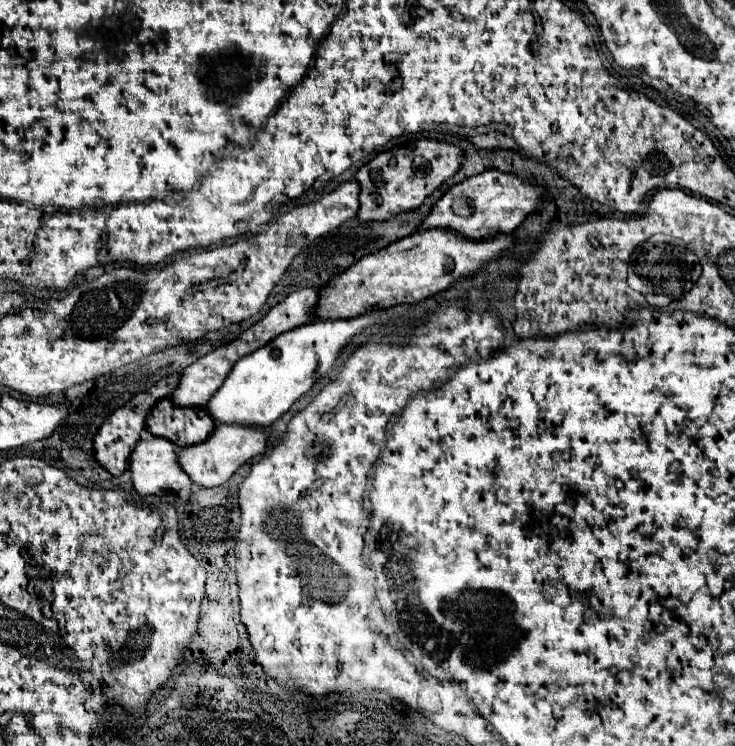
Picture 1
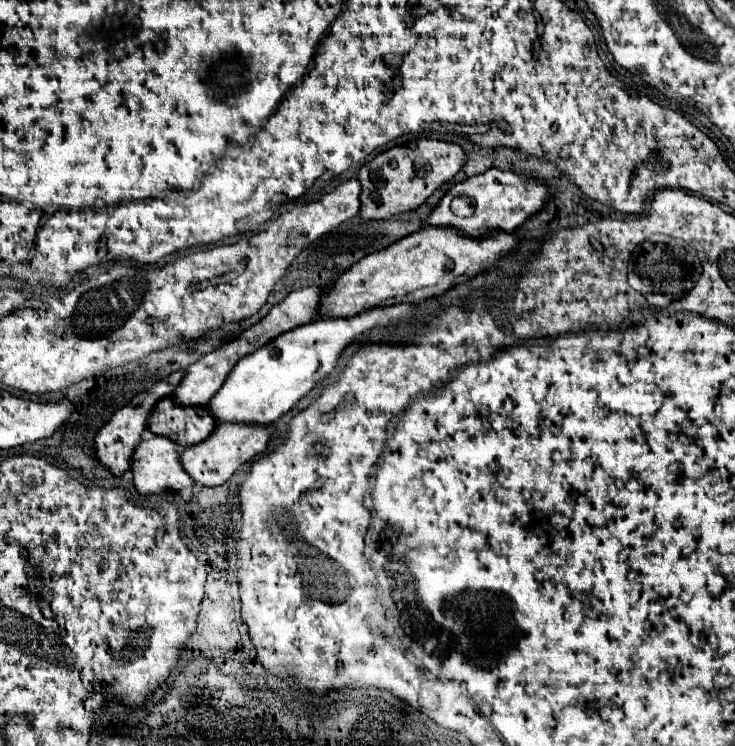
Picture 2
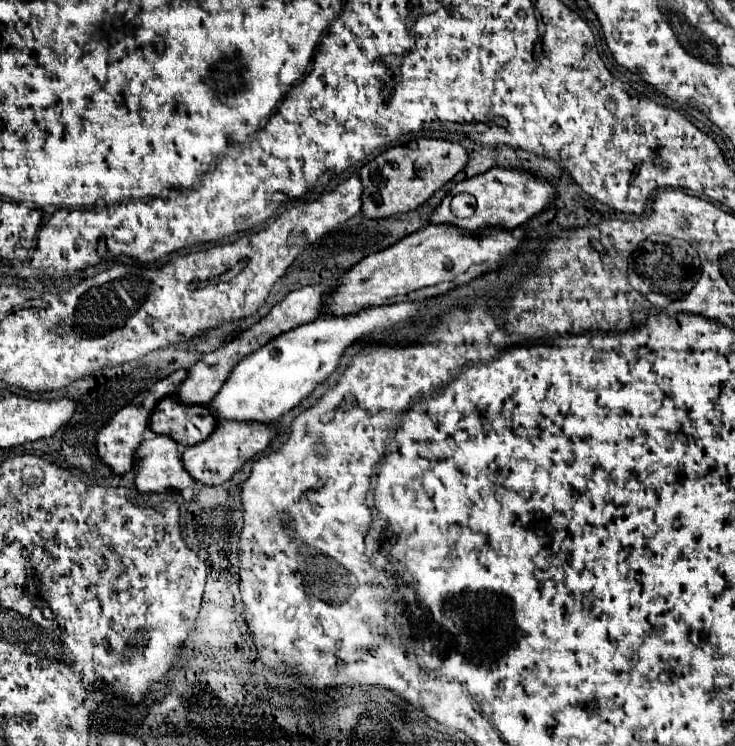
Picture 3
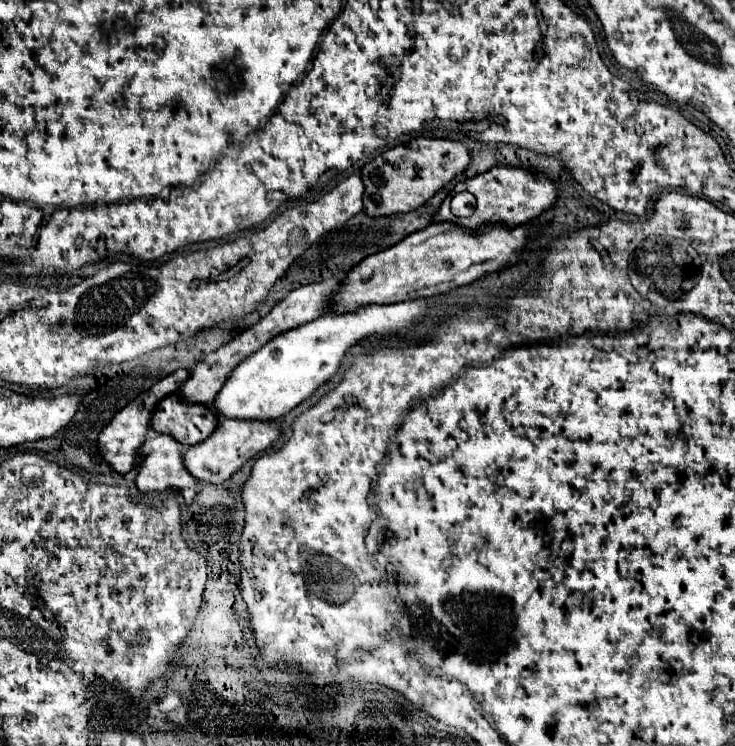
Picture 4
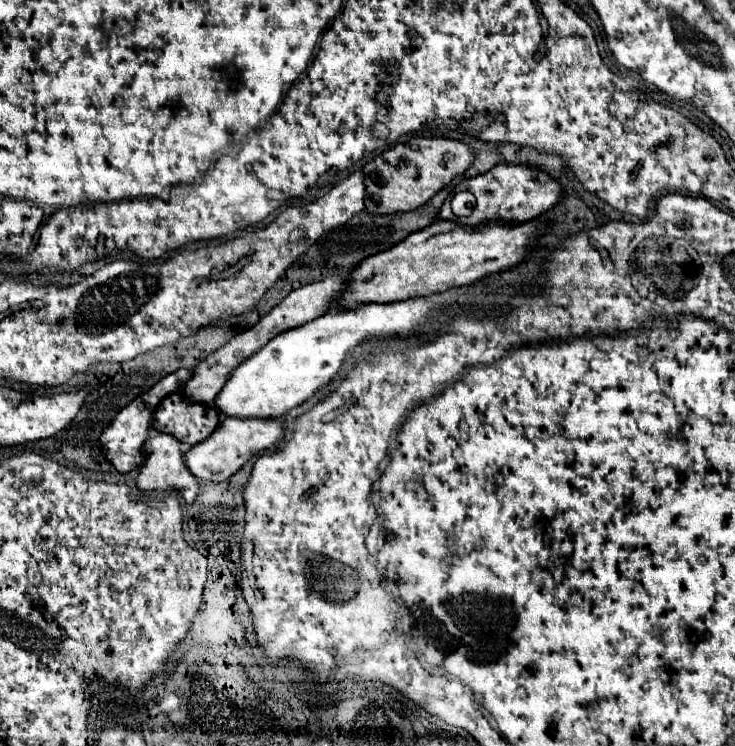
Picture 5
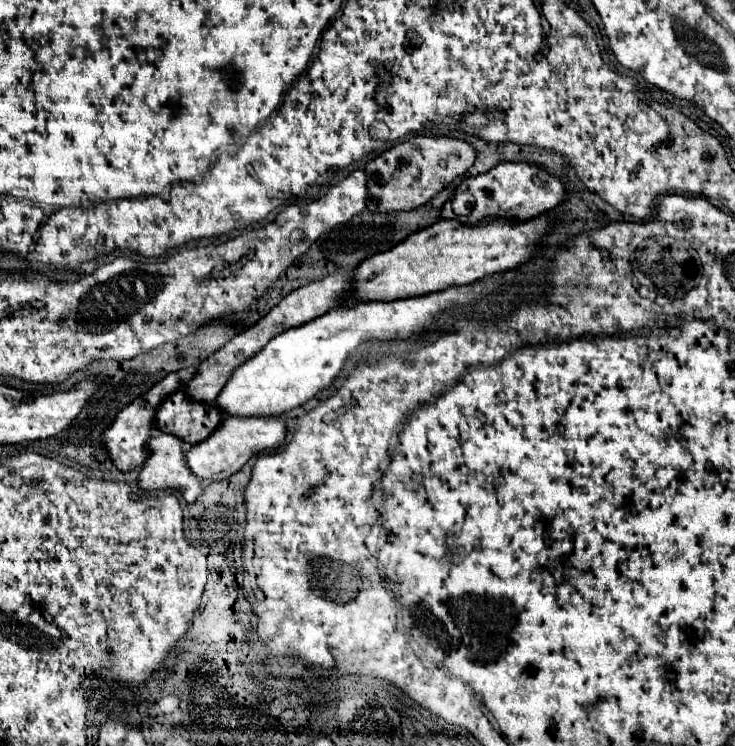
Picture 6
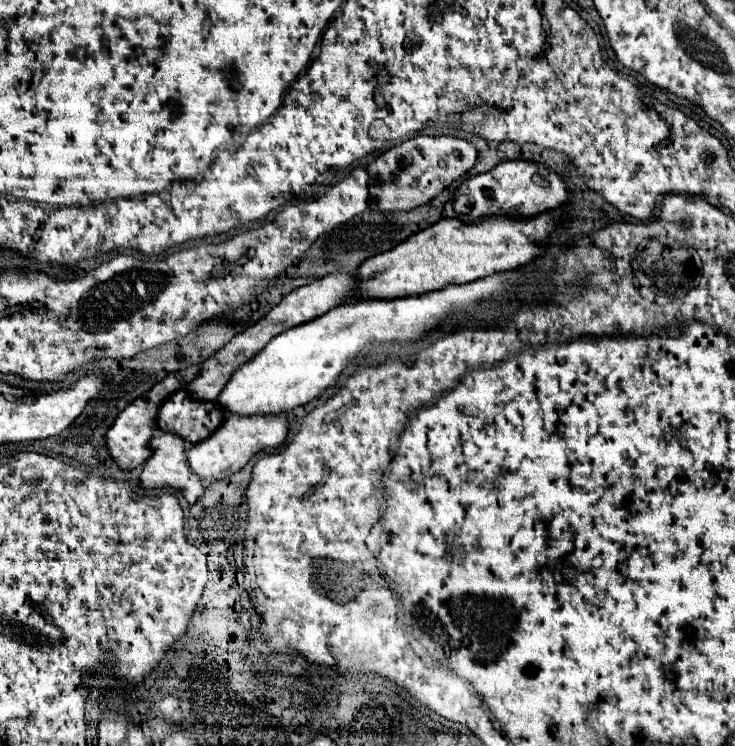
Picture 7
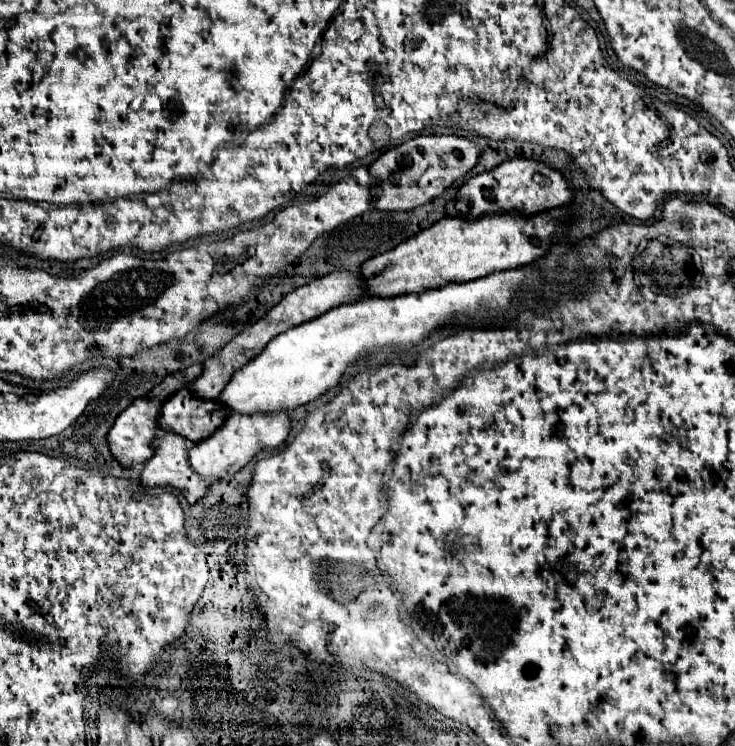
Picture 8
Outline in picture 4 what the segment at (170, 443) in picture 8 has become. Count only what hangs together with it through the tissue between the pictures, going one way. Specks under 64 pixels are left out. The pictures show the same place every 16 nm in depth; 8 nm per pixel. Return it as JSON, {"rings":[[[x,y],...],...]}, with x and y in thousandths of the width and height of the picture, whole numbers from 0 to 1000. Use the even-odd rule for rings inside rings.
{"rings":[[[201,582],[196,590],[196,601],[190,601],[190,622],[185,627],[185,654],[190,660],[223,660],[226,654],[242,657],[250,670],[259,676],[269,660],[267,641],[259,638],[259,633],[248,622],[248,606],[245,595],[234,590],[234,584],[223,582]]]}

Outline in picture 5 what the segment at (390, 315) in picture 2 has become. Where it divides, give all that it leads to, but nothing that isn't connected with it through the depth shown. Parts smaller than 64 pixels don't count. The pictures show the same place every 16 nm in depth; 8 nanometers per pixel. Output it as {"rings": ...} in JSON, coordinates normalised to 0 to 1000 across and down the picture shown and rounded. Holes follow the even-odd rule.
{"rings":[[[610,389],[604,394],[533,405],[533,408],[493,408],[484,416],[446,416],[441,424],[397,440],[370,453],[348,477],[340,477],[316,499],[310,515],[299,523],[291,544],[305,558],[318,560],[381,560],[414,536],[427,531],[433,520],[446,515],[463,496],[465,483],[487,461],[503,453],[533,453],[555,450],[561,442],[574,437],[585,418],[612,402],[631,402],[629,389]]]}

